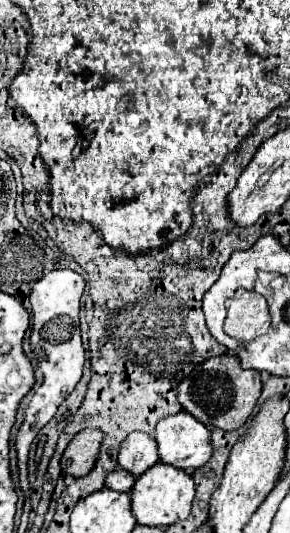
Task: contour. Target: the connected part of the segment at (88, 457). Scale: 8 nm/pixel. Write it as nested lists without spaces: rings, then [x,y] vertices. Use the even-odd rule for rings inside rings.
[[[87,428],[75,434],[63,454],[63,468],[65,468],[63,474],[73,478],[87,476],[97,462],[101,442],[103,442],[103,432],[95,428]]]

